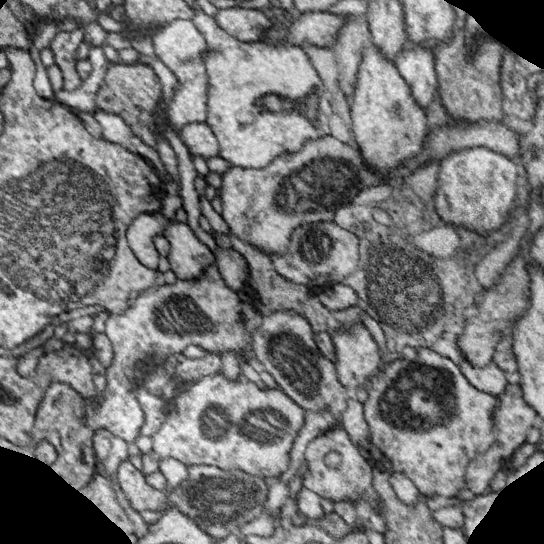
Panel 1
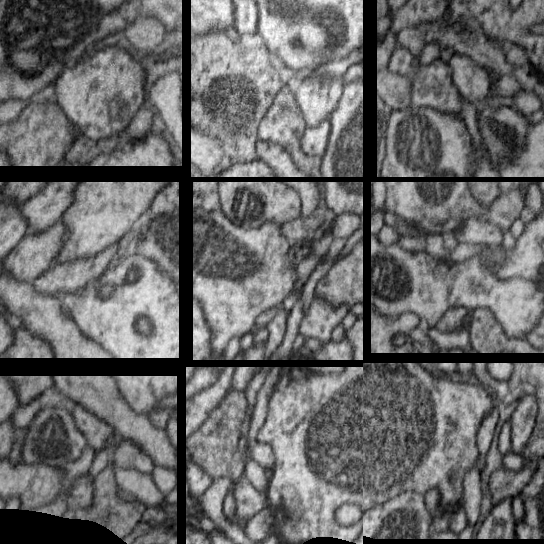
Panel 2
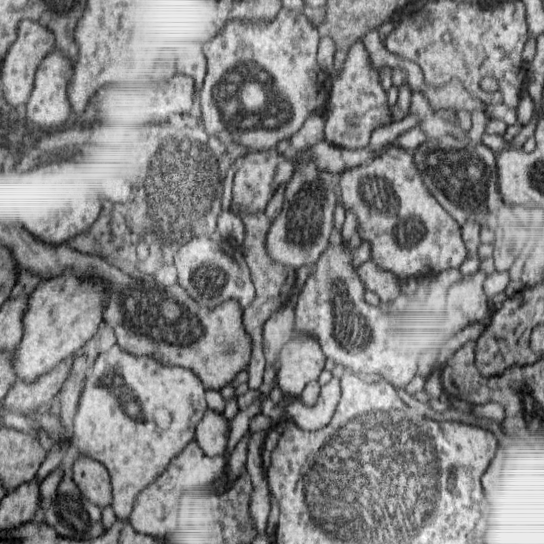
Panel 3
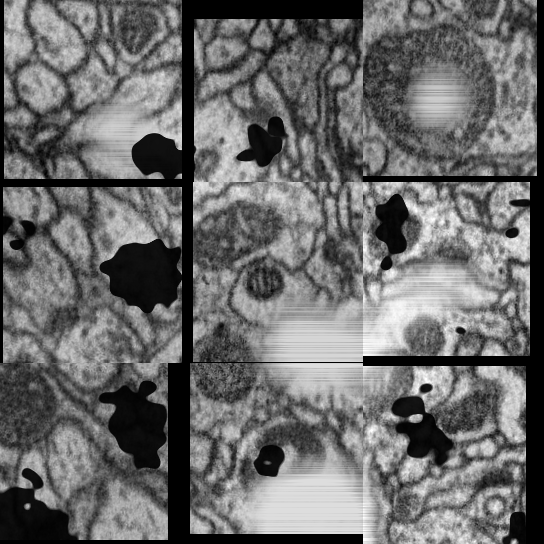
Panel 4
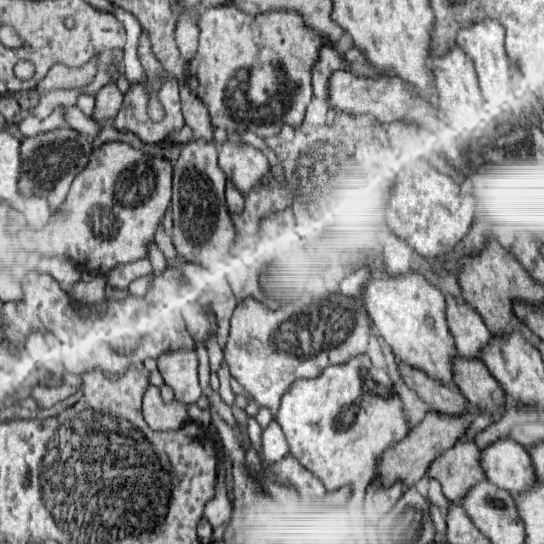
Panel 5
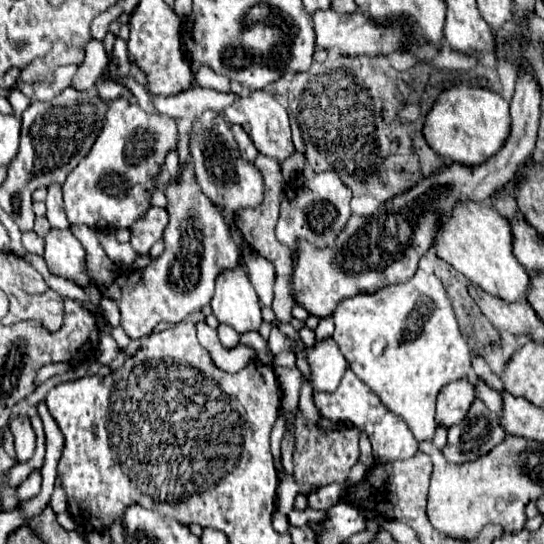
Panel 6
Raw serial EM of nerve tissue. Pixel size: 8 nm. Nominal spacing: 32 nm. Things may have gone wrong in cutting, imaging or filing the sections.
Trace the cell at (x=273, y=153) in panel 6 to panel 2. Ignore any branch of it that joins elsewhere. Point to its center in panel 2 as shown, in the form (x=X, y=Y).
(x=318, y=99)

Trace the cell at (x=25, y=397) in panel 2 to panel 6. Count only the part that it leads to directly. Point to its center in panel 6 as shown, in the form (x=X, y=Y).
(x=534, y=372)

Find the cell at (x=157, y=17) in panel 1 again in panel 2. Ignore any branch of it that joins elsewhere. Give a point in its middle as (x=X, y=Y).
(x=110, y=519)

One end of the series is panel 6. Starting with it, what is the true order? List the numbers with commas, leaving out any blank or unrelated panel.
6, 3, 1, 5, 4, 2

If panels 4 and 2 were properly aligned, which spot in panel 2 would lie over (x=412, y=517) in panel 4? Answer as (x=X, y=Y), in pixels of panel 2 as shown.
(x=475, y=19)

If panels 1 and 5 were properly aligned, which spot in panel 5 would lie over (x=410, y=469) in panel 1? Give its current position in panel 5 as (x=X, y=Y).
(x=206, y=50)

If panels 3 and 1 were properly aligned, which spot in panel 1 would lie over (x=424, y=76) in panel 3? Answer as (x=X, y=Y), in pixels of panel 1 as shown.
(x=319, y=541)

